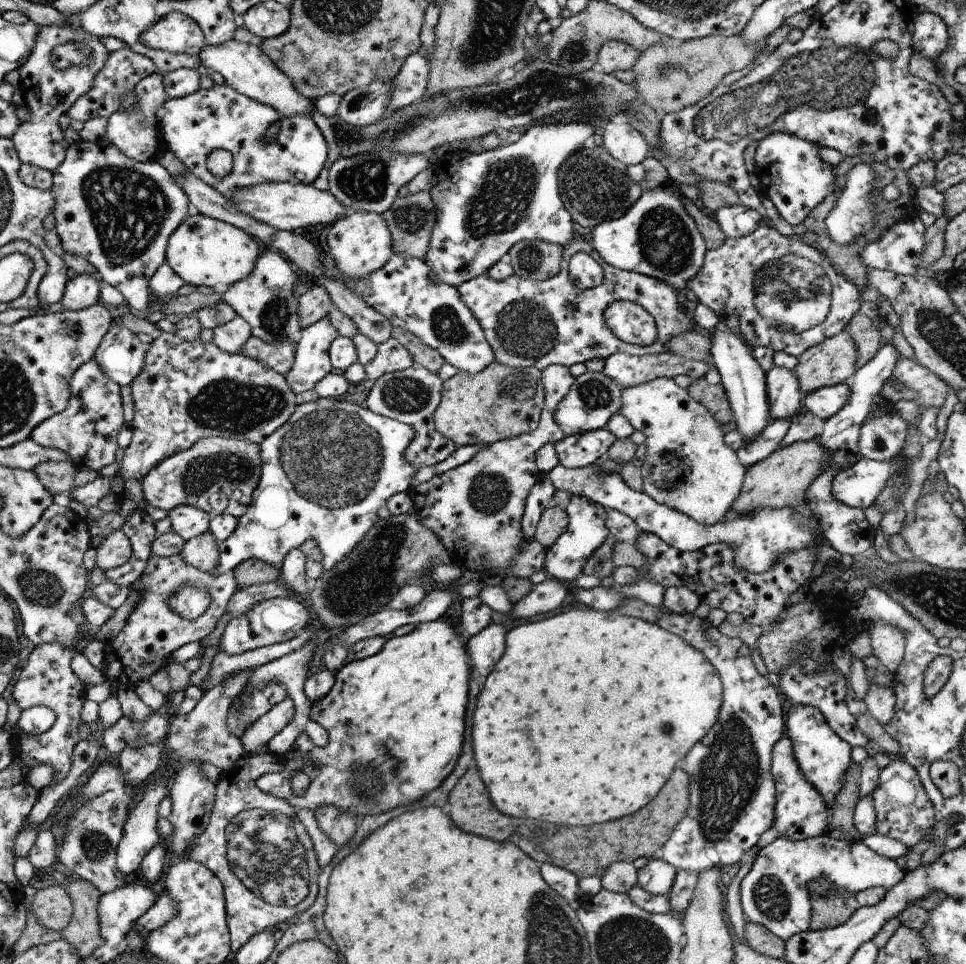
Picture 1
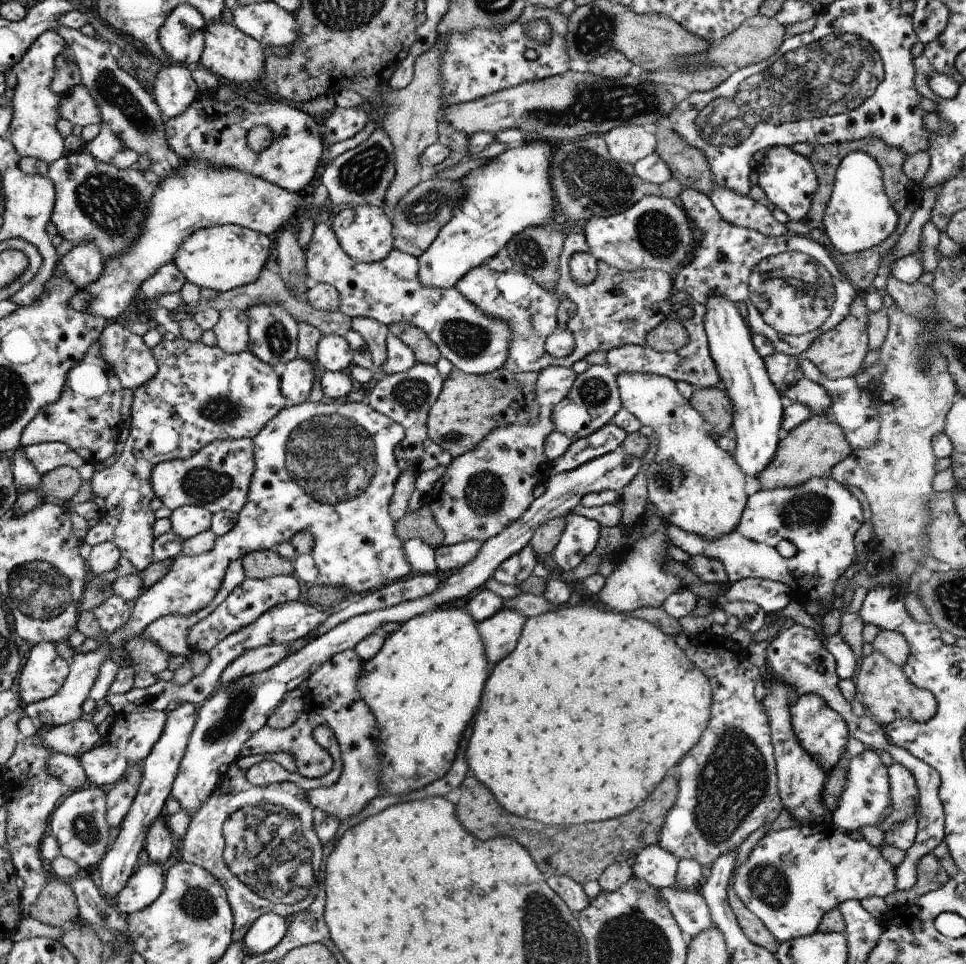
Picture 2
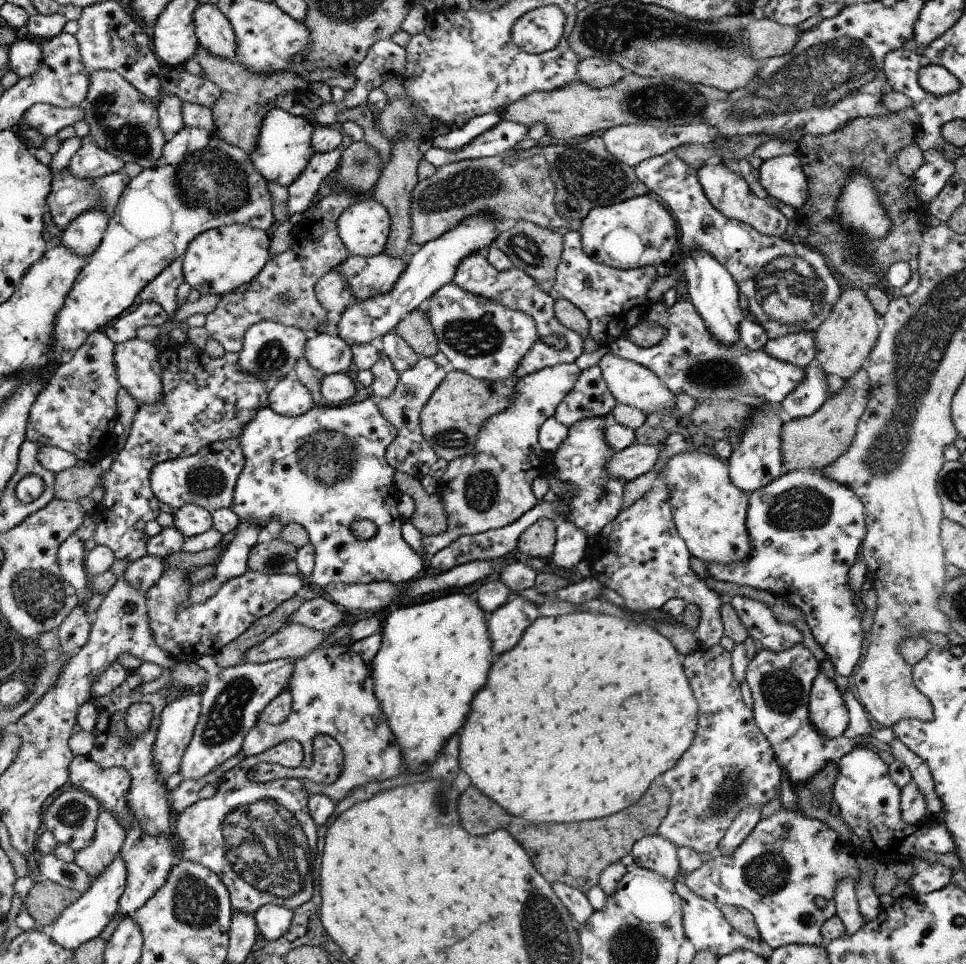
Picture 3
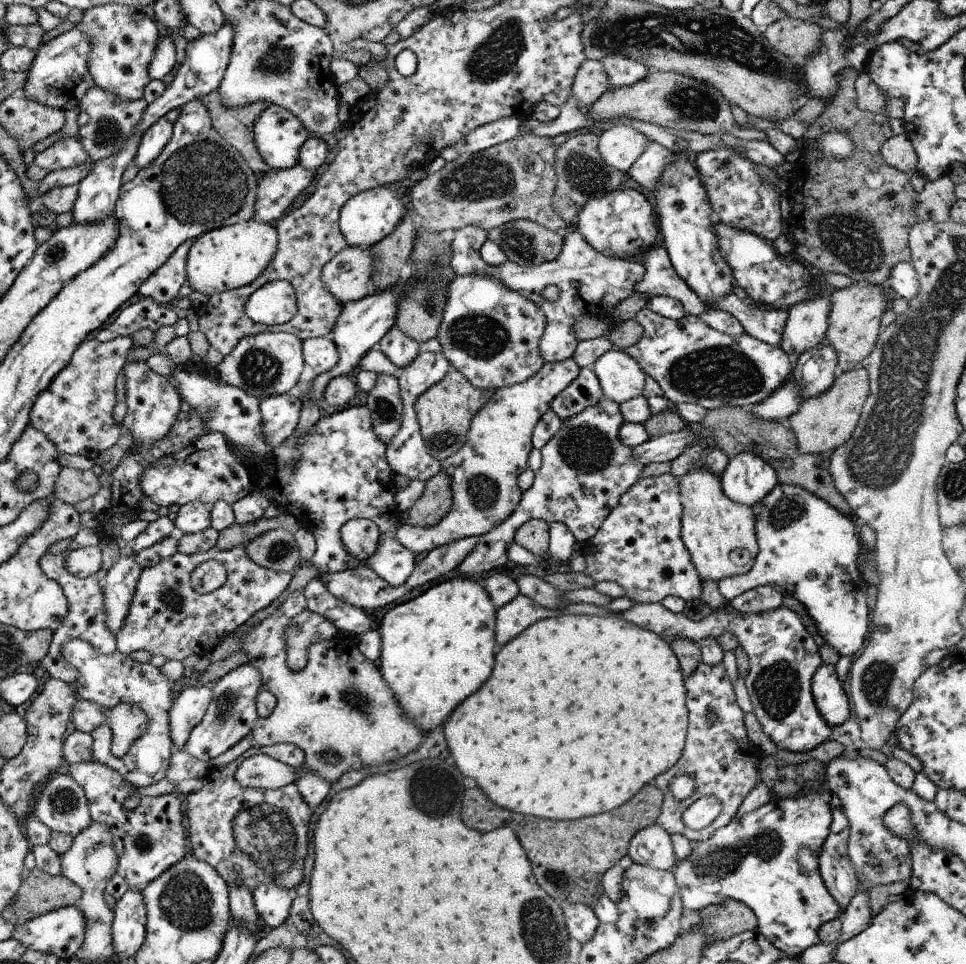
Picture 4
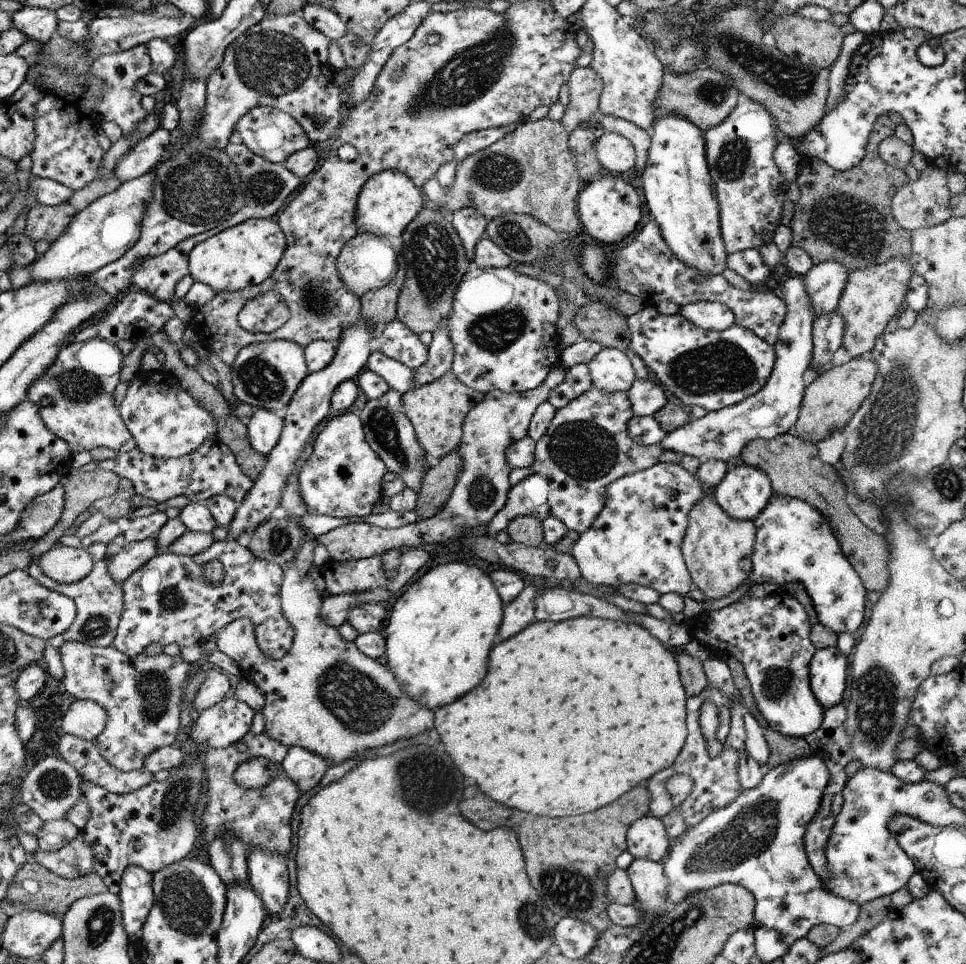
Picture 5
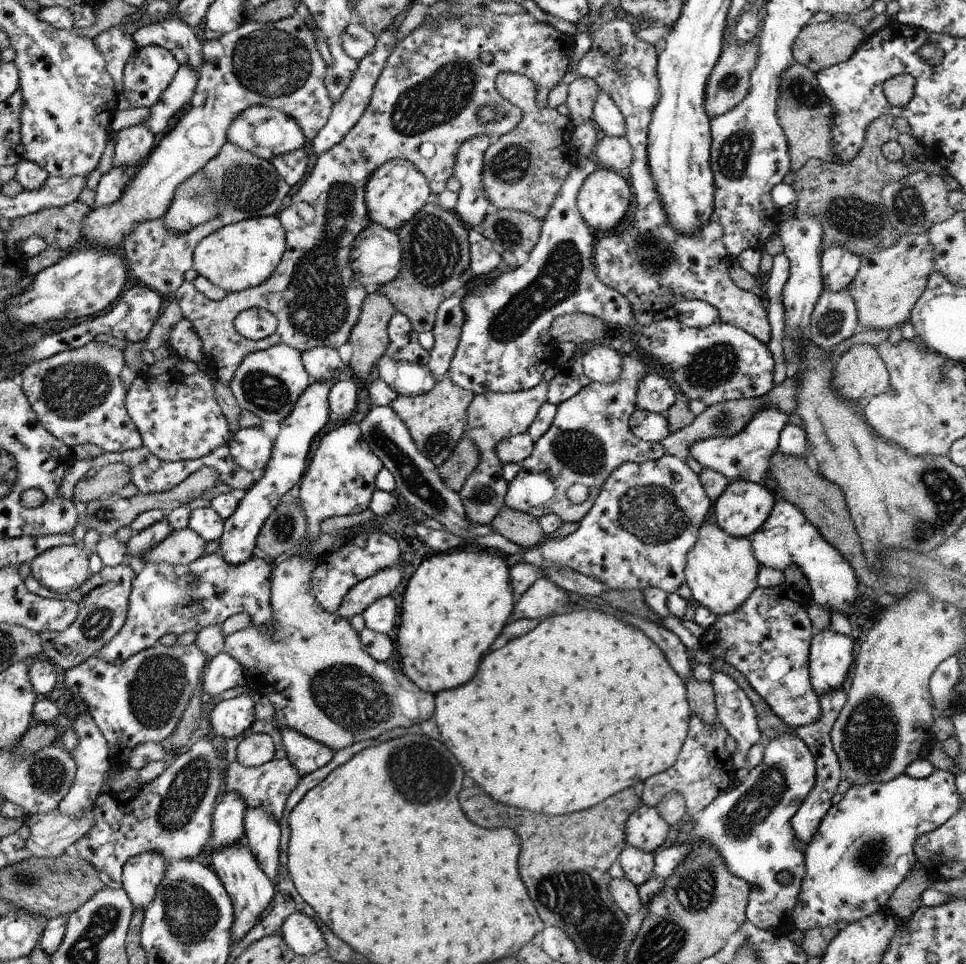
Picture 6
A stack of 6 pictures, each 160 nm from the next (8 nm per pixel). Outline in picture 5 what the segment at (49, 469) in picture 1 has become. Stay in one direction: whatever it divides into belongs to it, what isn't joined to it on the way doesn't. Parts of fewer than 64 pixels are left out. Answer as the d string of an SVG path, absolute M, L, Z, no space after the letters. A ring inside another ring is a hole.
M100 468L89 472L82 472L79 469L73 469L70 474L67 474L66 477L62 478L60 483L64 486L65 501L61 519L46 536L38 539L31 547L28 548L29 555L33 556L32 562L39 564L38 560L40 557L60 542L61 537L64 537L64 532L67 532L72 527L72 524L76 522L76 518L78 518L82 512L88 510L90 506L93 506L94 501L99 501L101 498L116 495L116 492L119 490L119 479L119 475L116 473L113 473L112 471L105 471Z

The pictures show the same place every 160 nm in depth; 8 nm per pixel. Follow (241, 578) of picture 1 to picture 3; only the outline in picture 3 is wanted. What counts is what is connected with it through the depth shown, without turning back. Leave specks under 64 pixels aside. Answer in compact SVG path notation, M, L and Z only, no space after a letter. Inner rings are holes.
M282 539L256 543L249 553L247 568L265 575L296 574L296 549Z

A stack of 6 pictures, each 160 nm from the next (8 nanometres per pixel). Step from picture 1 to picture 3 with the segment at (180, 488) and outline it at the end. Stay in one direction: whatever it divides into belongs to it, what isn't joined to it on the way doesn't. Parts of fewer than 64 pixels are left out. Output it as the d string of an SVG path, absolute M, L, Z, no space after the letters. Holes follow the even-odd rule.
M231 438L208 445L196 454L156 465L151 473L151 489L156 498L168 504L172 510L178 510L192 503L213 513L233 505L235 486L244 468L246 458L240 439Z

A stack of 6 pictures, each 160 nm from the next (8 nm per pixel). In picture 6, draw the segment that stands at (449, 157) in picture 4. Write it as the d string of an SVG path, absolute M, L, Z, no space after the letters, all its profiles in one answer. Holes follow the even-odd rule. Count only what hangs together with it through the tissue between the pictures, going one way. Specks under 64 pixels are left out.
M488 135L469 138L460 145L455 158L454 177L461 184L455 209L469 229L480 229L491 210L483 187L483 158L493 140Z

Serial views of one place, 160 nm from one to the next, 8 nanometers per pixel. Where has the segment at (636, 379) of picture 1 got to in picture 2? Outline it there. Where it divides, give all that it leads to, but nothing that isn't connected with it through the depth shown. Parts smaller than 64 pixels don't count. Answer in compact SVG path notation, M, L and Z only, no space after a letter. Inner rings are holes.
M693 302L690 308L694 311L693 318L682 323L687 327L689 334L689 343L684 348L676 352L660 353L648 346L619 346L607 352L607 364L614 370L616 375L620 373L650 373L671 378L672 380L676 380L676 382L683 380L690 383L695 389L715 387L721 378L718 367L711 357L710 339L707 337L705 326L707 308L705 305L696 302Z

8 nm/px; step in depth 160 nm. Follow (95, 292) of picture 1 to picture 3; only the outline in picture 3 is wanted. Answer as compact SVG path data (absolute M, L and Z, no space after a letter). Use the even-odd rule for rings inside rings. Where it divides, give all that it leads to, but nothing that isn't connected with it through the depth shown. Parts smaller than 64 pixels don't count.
M100 209L87 211L63 230L61 244L88 260L101 245L108 223L107 215Z

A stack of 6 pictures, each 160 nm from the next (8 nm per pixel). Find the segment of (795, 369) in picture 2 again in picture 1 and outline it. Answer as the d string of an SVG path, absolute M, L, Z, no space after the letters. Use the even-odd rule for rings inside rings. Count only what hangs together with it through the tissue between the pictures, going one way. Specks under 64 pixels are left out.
M774 365L765 375L771 420L794 416L804 399L794 371Z

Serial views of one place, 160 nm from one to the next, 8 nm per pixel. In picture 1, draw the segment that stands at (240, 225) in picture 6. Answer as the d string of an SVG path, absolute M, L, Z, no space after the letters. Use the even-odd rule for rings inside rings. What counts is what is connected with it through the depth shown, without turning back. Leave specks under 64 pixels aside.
M199 214L184 220L171 234L166 263L184 279L185 284L212 288L216 284L230 286L254 270L259 258L256 241L248 236L247 231L242 232L242 229L234 228L230 223L224 224L224 221Z

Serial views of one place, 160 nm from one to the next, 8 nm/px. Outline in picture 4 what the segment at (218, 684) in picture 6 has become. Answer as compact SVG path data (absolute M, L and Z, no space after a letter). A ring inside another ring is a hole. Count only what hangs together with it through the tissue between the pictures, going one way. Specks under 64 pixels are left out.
M192 685L180 692L170 712L174 749L183 748L192 729L206 714L211 700L212 690L207 686Z

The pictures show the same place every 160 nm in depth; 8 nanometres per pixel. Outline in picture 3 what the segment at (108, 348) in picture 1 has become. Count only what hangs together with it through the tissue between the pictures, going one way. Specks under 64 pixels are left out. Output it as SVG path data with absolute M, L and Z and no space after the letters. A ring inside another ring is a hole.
M136 336L119 343L115 349L115 365L118 371L120 386L125 388L137 400L138 404L155 403L163 397L162 364L159 362L159 351L156 346Z

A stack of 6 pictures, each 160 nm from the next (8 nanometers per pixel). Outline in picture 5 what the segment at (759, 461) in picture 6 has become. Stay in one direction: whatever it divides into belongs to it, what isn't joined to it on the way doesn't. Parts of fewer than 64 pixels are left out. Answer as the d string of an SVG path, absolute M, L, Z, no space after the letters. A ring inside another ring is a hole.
M793 276L783 284L783 301L787 313L780 327L778 342L775 348L775 365L766 384L751 397L740 401L730 408L710 411L699 419L667 433L659 443L664 451L672 451L681 455L696 456L700 462L710 459L723 460L728 466L740 462L739 454L743 453L744 445L754 439L773 439L779 434L793 431L799 417L801 402L808 385L808 368L811 368L813 357L813 322L815 314L806 293L804 276Z

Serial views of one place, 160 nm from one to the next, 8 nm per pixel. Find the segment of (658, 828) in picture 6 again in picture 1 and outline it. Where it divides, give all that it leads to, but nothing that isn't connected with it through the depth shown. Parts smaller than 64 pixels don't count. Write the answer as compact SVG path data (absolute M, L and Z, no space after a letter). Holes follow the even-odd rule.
M659 855L650 860L644 868L637 869L637 884L653 895L667 896L678 871Z

